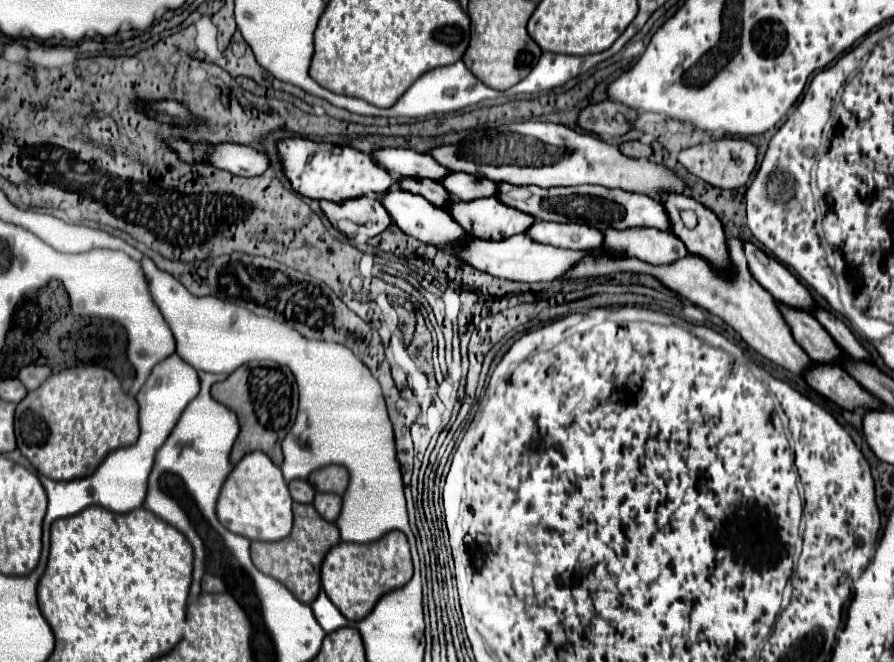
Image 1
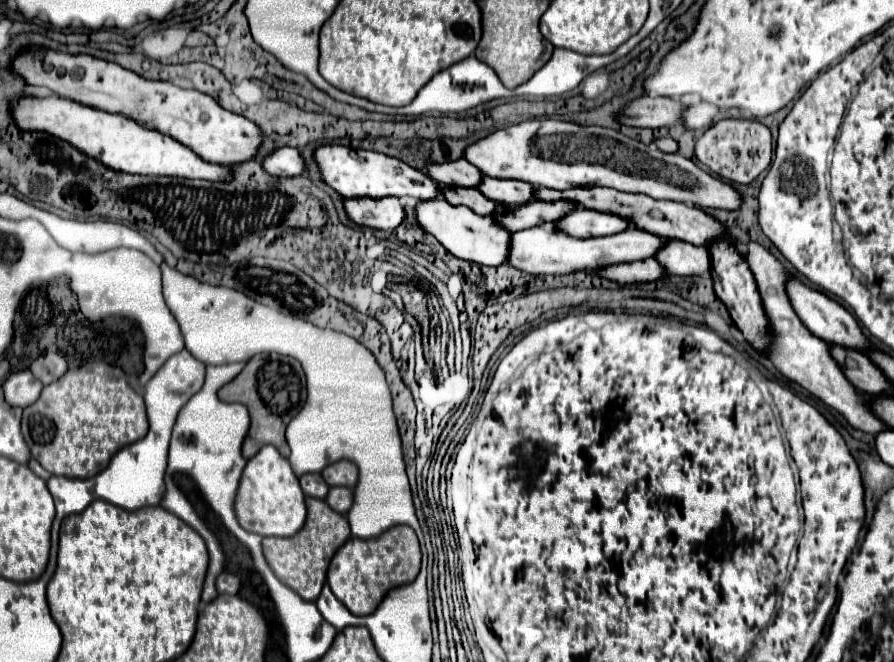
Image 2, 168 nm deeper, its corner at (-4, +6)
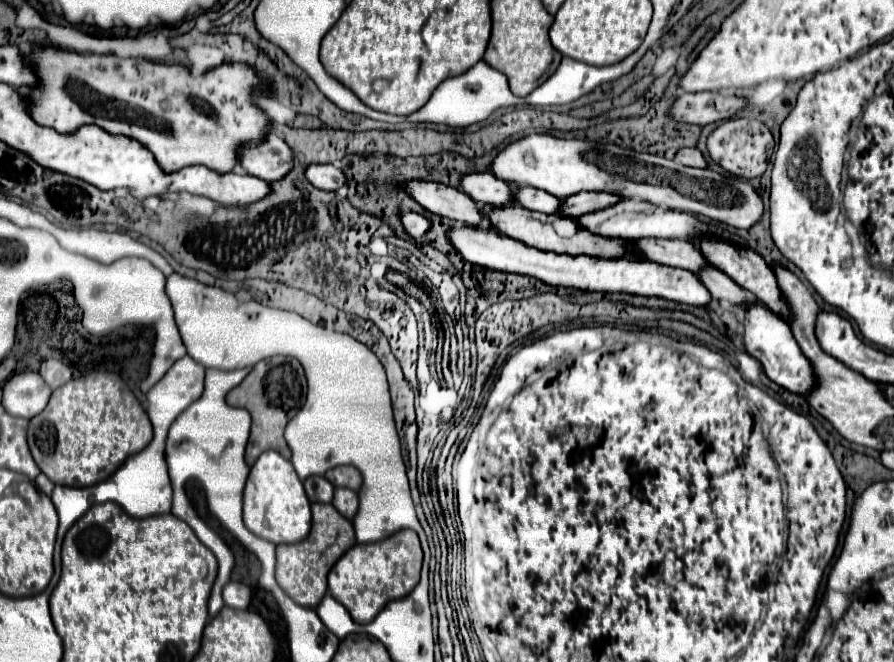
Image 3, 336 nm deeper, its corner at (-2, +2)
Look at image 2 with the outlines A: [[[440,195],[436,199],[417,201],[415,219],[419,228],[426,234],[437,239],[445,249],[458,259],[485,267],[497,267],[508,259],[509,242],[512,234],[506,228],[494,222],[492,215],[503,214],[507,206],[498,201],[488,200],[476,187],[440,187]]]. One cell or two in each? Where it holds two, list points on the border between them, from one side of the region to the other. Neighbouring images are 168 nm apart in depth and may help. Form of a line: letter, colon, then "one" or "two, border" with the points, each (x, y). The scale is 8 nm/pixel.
A: two, border (442, 193), (453, 205), (464, 205), (479, 215), (485, 215), (490, 218)

